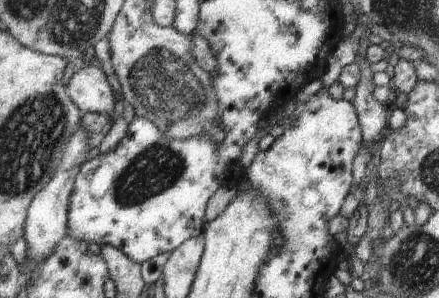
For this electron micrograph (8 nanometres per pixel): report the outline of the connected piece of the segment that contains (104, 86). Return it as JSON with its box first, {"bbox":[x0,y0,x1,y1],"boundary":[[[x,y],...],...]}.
{"bbox":[65,65,114,117],"boundary":[[[86,65],[65,86],[70,100],[83,113],[98,112],[114,117],[114,92],[102,68]]]}

